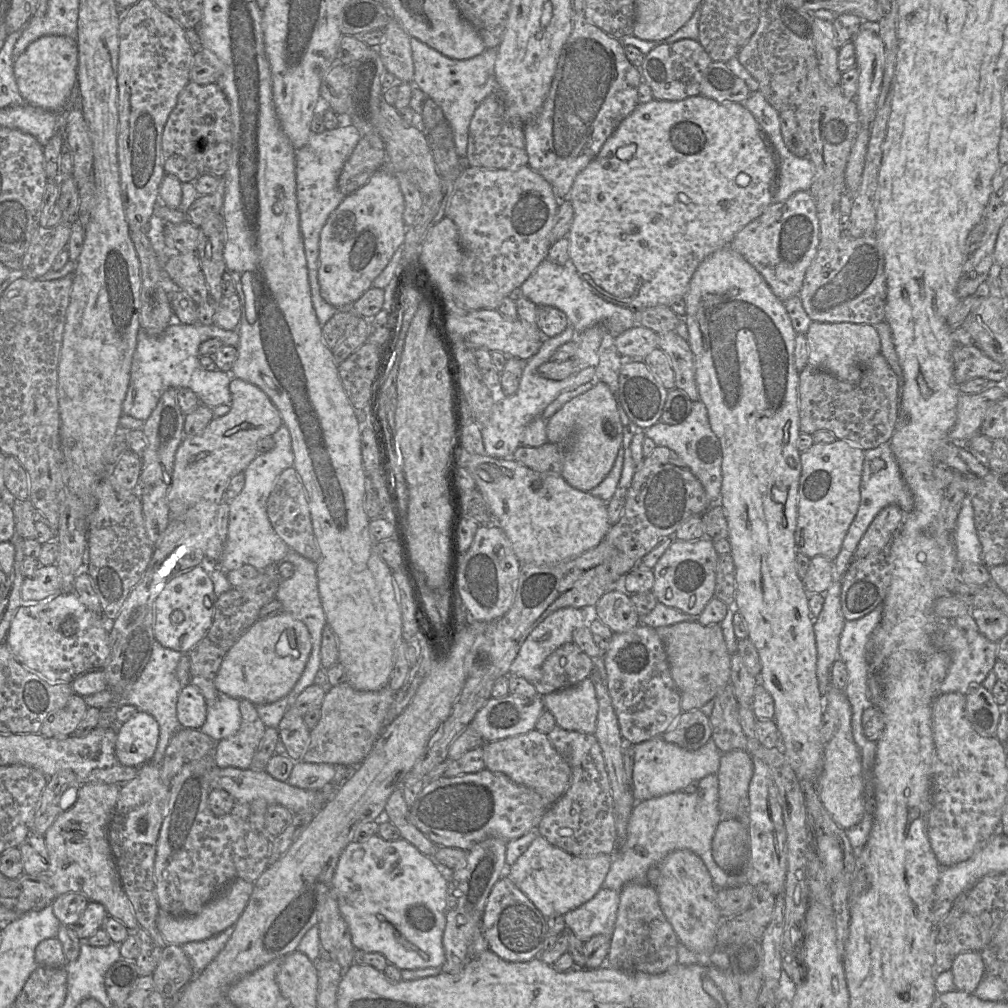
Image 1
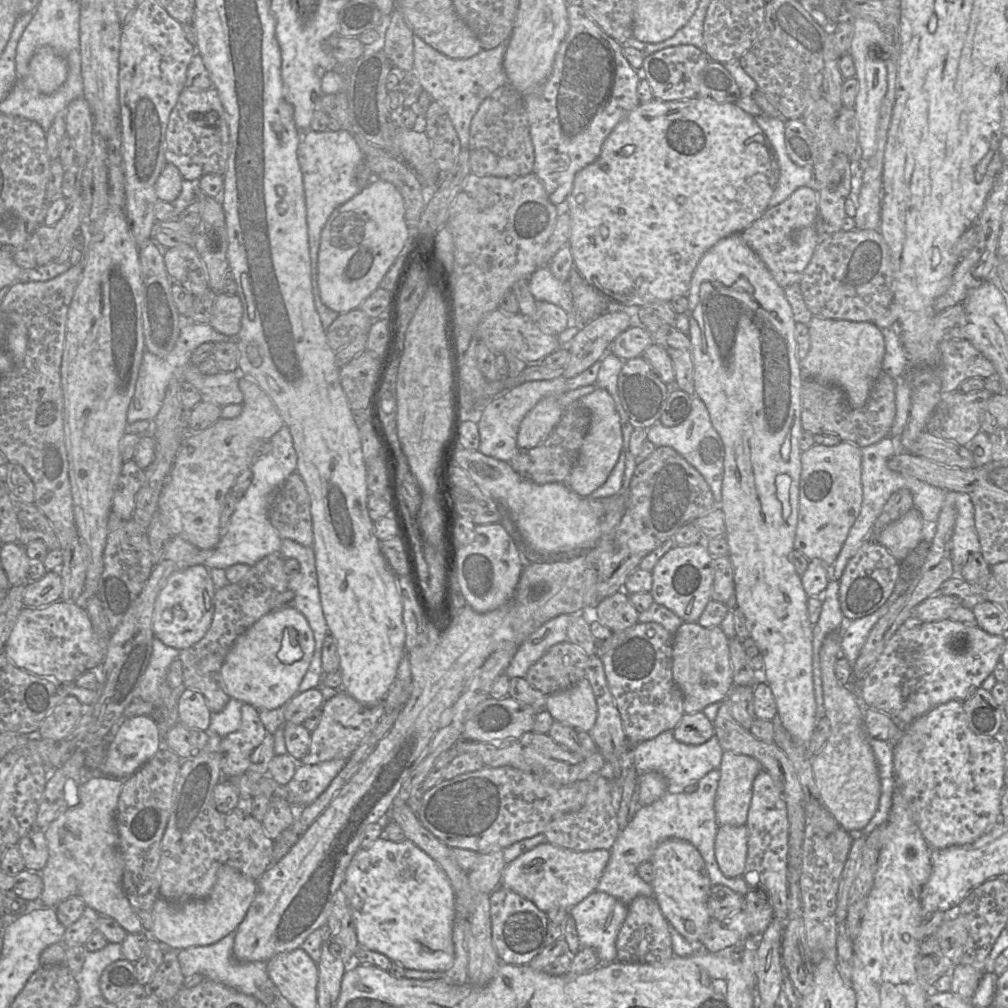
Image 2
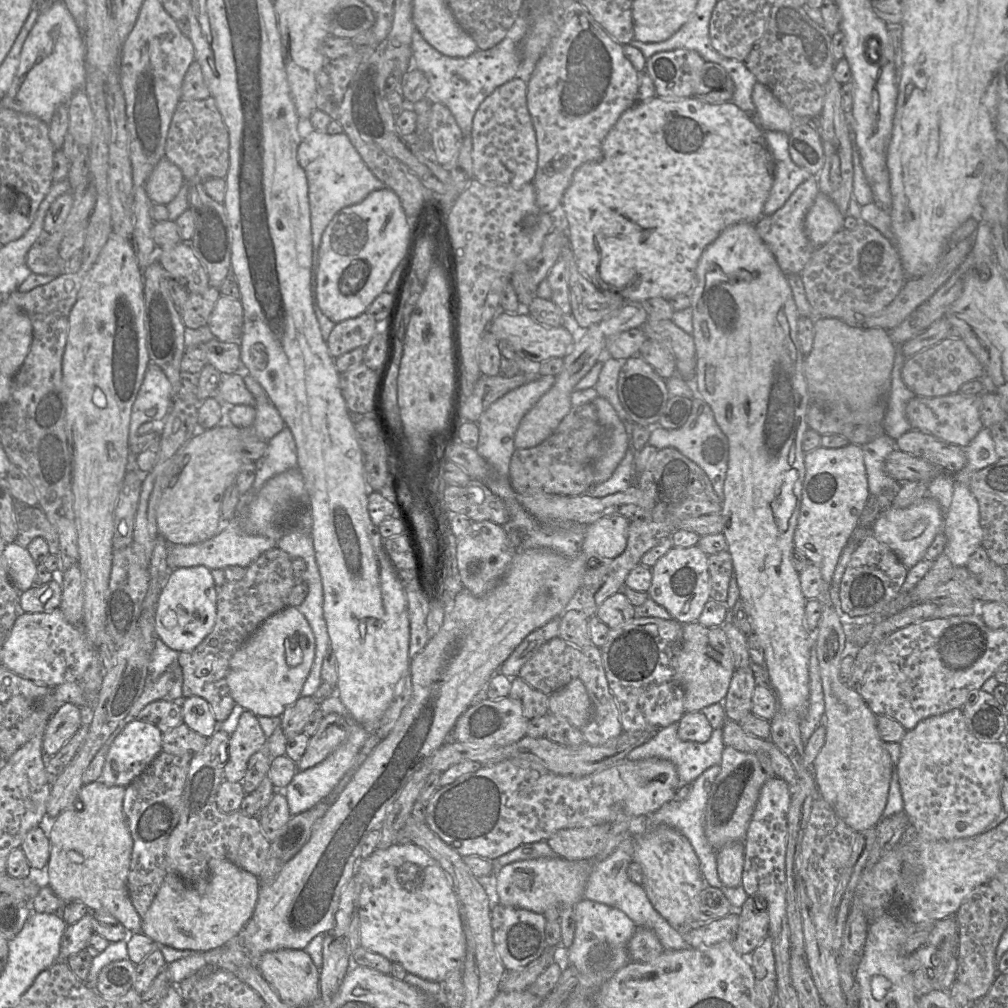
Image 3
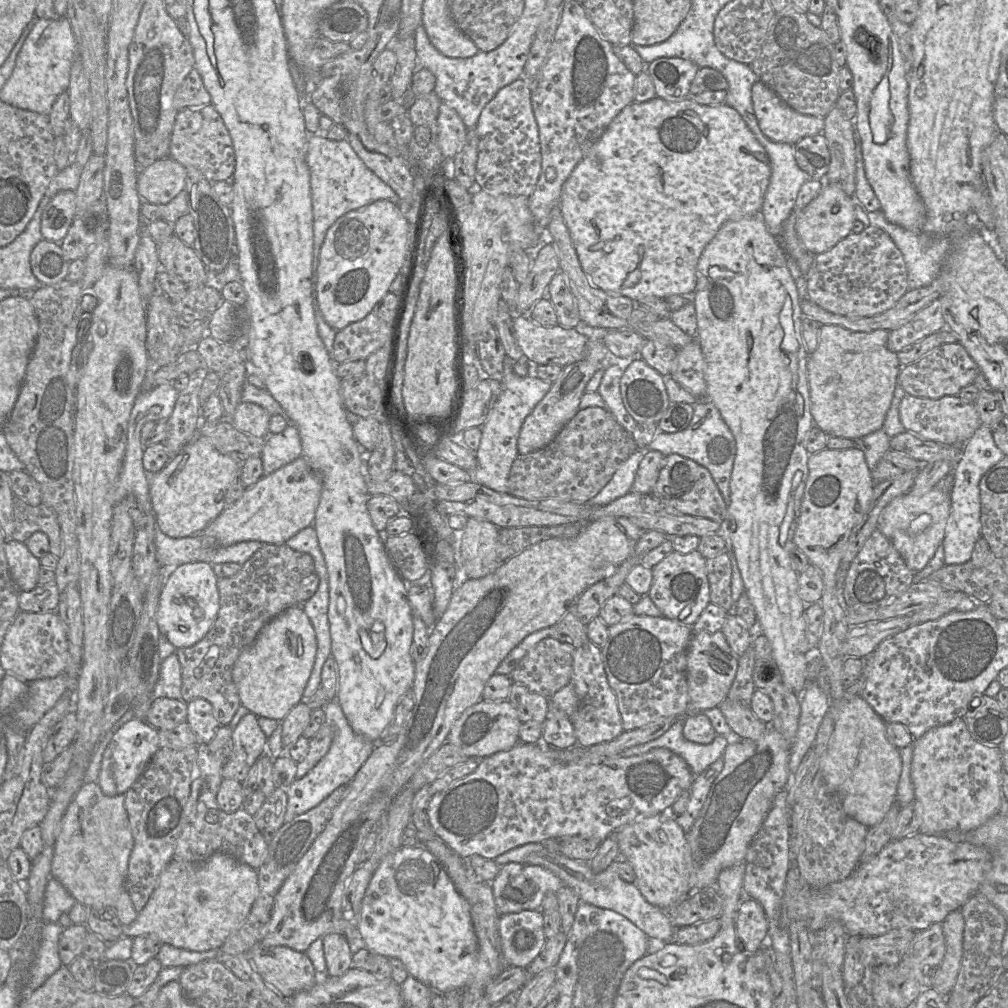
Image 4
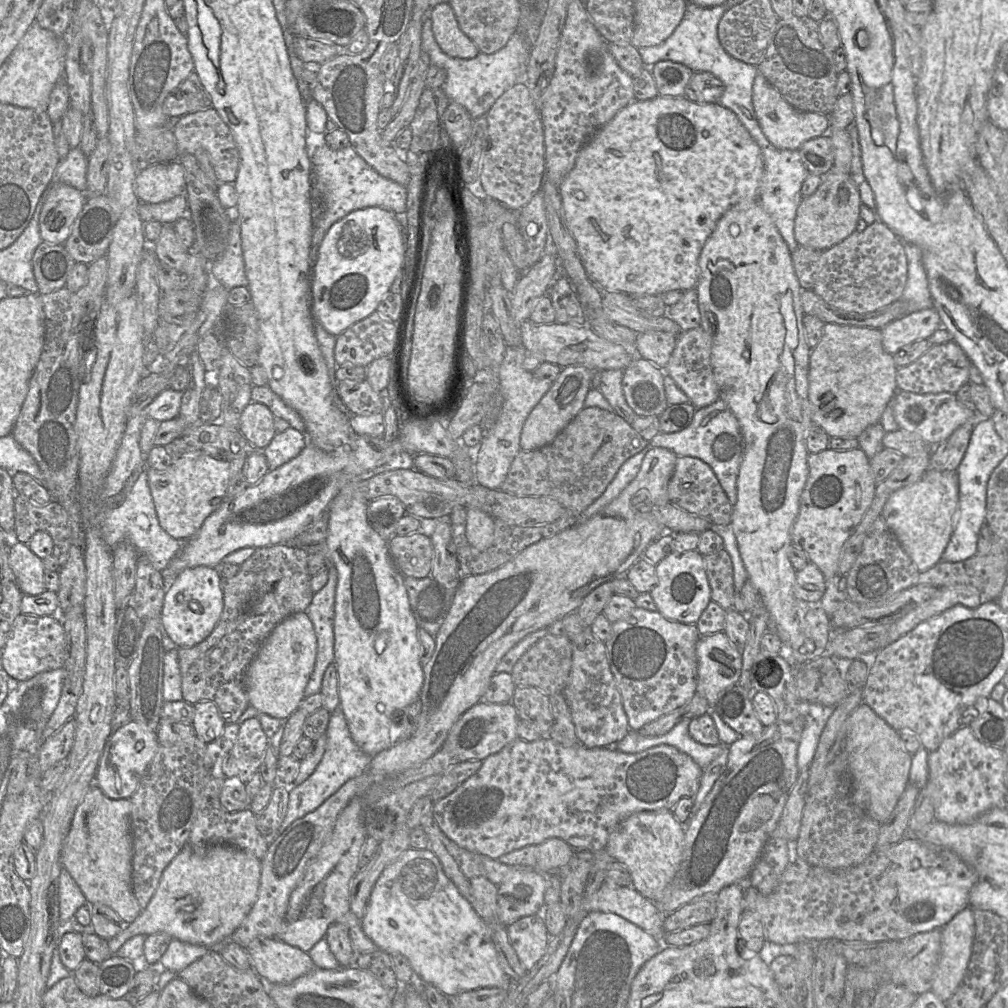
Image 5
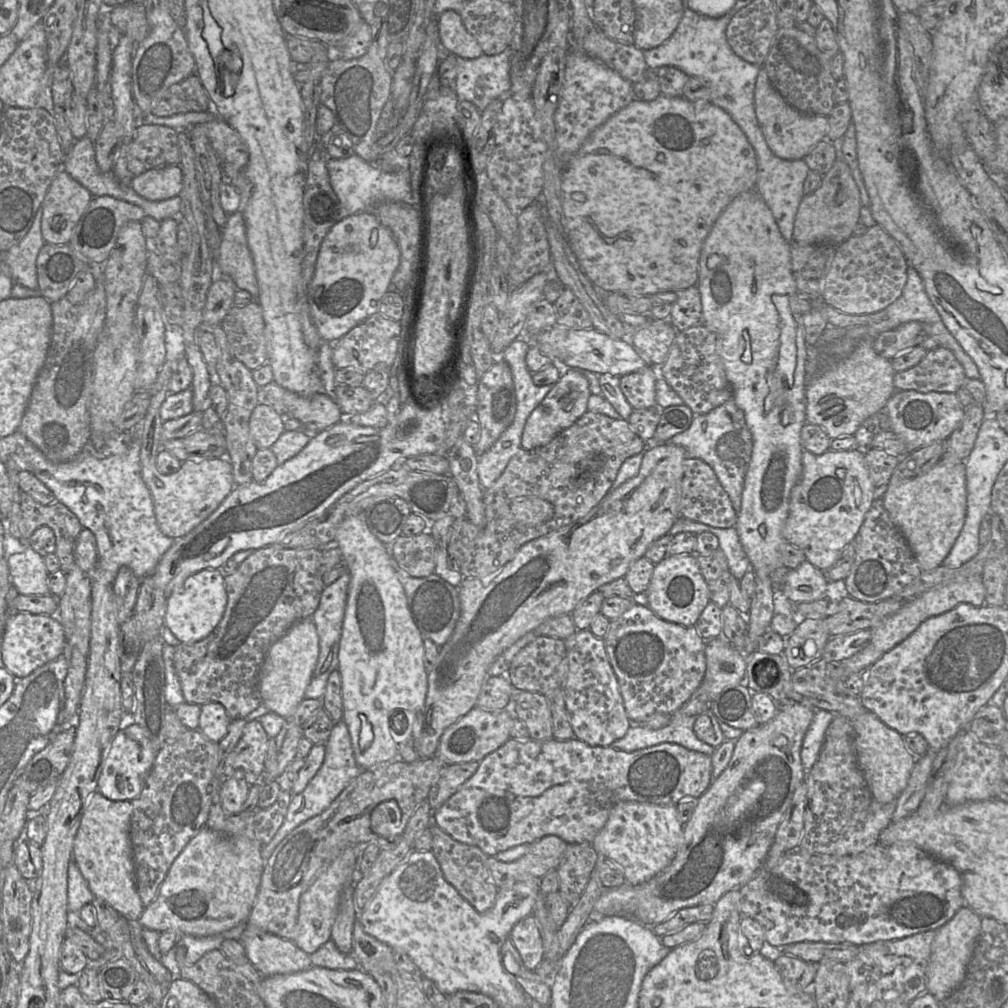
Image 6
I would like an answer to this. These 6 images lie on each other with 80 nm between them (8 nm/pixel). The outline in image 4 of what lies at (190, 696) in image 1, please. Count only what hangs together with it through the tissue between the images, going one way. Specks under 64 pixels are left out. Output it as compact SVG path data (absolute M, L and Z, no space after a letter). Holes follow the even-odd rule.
M197 698L187 703L187 720L200 743L209 743L216 736L221 724L217 721L211 703Z

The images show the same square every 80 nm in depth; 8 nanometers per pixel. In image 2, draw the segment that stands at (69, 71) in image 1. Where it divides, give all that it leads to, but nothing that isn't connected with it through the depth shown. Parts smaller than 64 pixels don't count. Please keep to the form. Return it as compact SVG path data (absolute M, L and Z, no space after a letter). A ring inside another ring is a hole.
M42 46L32 56L25 86L29 90L36 90L49 95L57 91L66 81L68 64L50 46Z

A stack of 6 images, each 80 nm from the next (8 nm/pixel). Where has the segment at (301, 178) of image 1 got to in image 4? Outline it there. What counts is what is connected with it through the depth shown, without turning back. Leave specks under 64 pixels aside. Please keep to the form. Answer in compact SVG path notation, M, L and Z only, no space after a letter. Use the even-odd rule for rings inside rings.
M320 134L310 135L306 146L306 163L310 171L313 213L312 305L318 334L326 350L331 355L337 331L324 320L316 300L317 268L320 249L327 230L339 217L349 211L361 208L377 200L388 200L398 204L400 199L390 186L384 183L364 164L346 139L335 141Z

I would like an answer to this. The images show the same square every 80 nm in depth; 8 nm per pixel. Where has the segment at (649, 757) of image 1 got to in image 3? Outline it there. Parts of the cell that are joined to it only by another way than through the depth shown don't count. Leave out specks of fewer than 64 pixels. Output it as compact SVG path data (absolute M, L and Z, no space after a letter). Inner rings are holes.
M673 723L656 732L656 734L643 745L633 749L627 759L631 761L648 758L668 760L676 767L680 785L691 784L703 772L714 765L720 765L722 753L725 748L722 730L714 729L710 739L705 743L683 741L678 736L678 723Z

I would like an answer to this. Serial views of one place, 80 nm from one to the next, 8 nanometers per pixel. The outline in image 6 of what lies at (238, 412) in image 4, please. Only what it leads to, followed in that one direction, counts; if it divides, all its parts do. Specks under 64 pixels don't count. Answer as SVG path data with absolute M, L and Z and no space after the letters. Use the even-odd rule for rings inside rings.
M259 403L251 413L249 431L257 449L270 448L285 431L283 417L272 407Z

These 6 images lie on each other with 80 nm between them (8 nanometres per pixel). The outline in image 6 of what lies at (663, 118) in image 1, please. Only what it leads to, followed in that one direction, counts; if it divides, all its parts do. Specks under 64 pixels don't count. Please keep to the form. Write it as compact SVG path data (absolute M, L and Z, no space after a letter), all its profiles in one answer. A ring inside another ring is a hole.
M660 95L652 101L634 99L609 117L585 140L562 171L561 188L566 238L578 262L601 292L622 292L634 296L651 296L658 292L680 292L697 285L703 243L723 209L739 194L756 189L757 163L751 144L740 127L723 109L709 101L689 101L681 97Z

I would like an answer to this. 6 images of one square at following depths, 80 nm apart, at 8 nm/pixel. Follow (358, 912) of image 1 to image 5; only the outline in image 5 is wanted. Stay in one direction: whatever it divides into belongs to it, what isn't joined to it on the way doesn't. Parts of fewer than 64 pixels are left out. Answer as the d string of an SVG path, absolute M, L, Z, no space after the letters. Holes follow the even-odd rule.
M409 848L397 860L395 860L383 870L369 897L364 916L361 920L361 927L365 934L378 947L378 949L389 954L399 953L406 957L417 978L420 978L425 984L431 984L435 986L442 994L448 997L453 997L460 992L477 988L508 987L510 984L511 979L503 971L499 964L489 927L476 913L468 900L461 895L455 884L446 876L439 859L430 848Z

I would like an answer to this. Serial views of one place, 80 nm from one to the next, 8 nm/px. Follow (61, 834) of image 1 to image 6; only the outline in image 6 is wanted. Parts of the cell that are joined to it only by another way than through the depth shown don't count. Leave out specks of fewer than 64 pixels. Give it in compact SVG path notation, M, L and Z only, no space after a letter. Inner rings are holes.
M95 791L88 799L77 830L72 859L87 880L94 896L107 901L120 916L138 920L144 906L137 891L135 865L130 840L132 803L113 801Z

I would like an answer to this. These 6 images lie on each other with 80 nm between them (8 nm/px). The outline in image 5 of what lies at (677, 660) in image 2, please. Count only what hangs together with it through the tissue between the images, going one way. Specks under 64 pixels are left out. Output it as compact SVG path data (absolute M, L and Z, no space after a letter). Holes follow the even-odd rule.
M722 631L701 636L696 645L696 656L696 693L704 697L712 708L720 692L738 683L742 653Z

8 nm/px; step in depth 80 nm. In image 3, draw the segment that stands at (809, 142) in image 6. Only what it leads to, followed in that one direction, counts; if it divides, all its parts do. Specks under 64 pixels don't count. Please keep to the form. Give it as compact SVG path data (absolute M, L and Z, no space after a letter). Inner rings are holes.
M756 82L752 92L752 102L757 109L757 117L761 127L765 131L776 131L790 134L800 122L812 122L812 120L800 120L794 117L773 95L771 90Z

